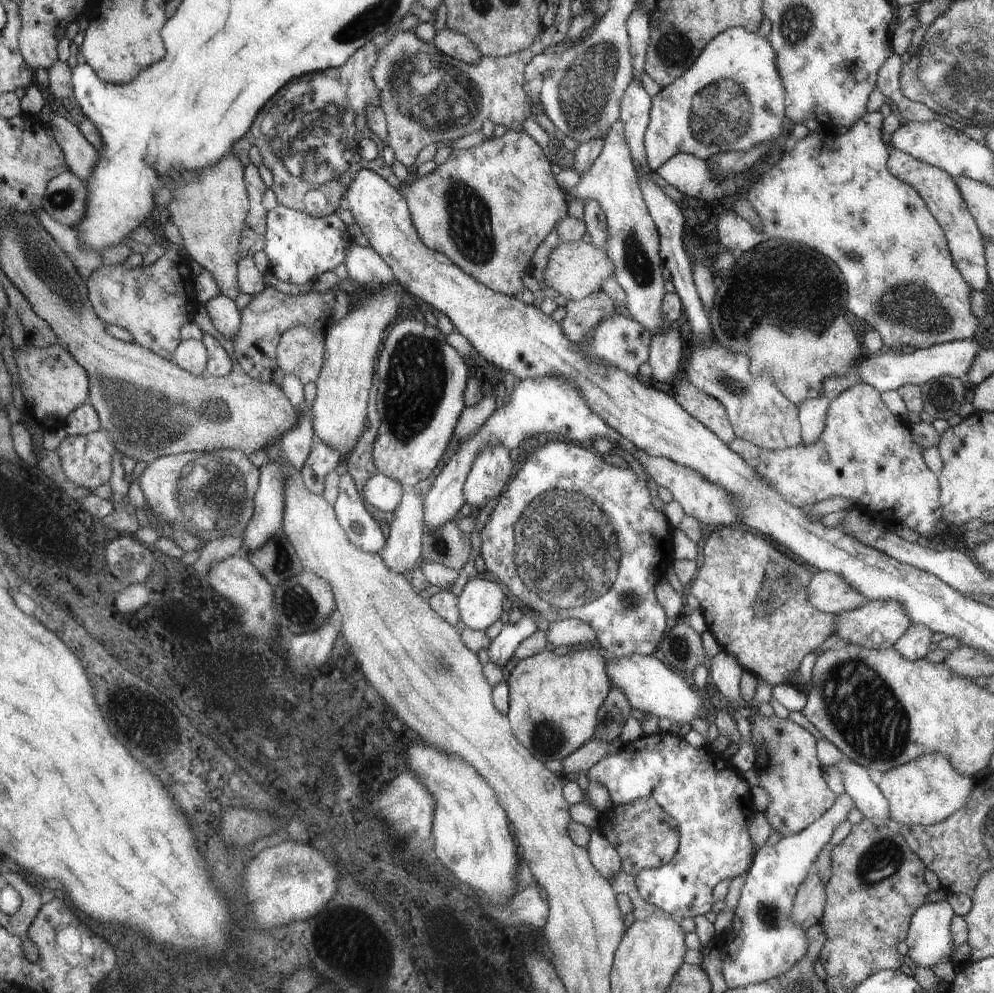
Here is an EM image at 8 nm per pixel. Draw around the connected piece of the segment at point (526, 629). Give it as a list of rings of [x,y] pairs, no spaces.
[[[534,613],[522,615],[516,624],[504,621],[500,634],[493,638],[493,642],[487,648],[489,660],[501,669],[505,670],[506,664],[514,656],[514,651],[522,640],[534,634],[538,630],[538,618]]]

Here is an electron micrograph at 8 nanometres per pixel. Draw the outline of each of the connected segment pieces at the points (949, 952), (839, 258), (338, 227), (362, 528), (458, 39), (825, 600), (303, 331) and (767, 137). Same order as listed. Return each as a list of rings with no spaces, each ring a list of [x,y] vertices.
[[[948,901],[926,902],[914,912],[905,943],[916,966],[932,968],[938,962],[950,960],[955,950],[950,922],[955,915]]]
[[[879,111],[867,113],[865,118],[856,122],[854,126],[850,126],[845,134],[837,134],[827,130],[820,135],[817,131],[810,131],[807,136],[798,140],[795,148],[790,153],[786,153],[782,158],[779,158],[778,163],[774,164],[771,170],[759,174],[752,181],[752,185],[744,192],[748,202],[752,204],[752,208],[758,212],[762,226],[760,228],[753,228],[750,222],[739,216],[720,216],[716,222],[719,240],[722,240],[722,244],[728,250],[742,250],[744,252],[744,250],[750,250],[750,248],[754,248],[756,244],[760,244],[764,240],[780,238],[780,240],[788,240],[788,242],[792,240],[792,242],[798,242],[798,244],[800,242],[804,245],[808,244],[808,246],[816,248],[818,252],[826,254],[830,260],[838,262],[838,266],[842,266],[842,272],[846,274],[846,284],[848,284],[850,290],[850,312],[856,318],[860,318],[866,324],[870,324],[876,332],[879,332],[883,339],[883,344],[891,347],[892,350],[900,350],[903,346],[925,349],[956,339],[972,339],[972,336],[976,334],[976,328],[978,328],[977,316],[973,313],[972,308],[972,287],[953,262],[953,255],[949,250],[949,241],[934,215],[928,210],[925,199],[918,194],[915,187],[899,179],[889,170],[889,166],[886,166],[886,162],[889,162],[888,146],[882,142],[880,128],[882,128],[883,120],[880,120],[878,116],[884,116],[884,114]]]
[[[278,204],[269,212],[268,226],[264,249],[269,260],[268,270],[292,284],[304,284],[323,272],[332,272],[339,264],[345,264],[346,253],[353,243],[348,226],[336,213],[319,217]]]
[[[348,471],[343,476],[340,476],[339,493],[333,507],[337,513],[338,522],[341,523],[346,534],[349,535],[349,539],[358,548],[362,548],[366,552],[378,553],[385,546],[387,537],[383,533],[379,522],[368,512],[369,506],[363,500],[363,497],[360,496],[354,478],[348,474]]]
[[[445,27],[443,30],[436,31],[432,43],[444,54],[458,58],[459,61],[478,64],[482,60],[481,50],[472,39],[449,28]]]
[[[818,571],[809,584],[809,600],[822,613],[840,614],[856,610],[870,600],[846,578],[830,571]]]
[[[300,324],[286,330],[277,346],[277,361],[284,374],[294,374],[302,384],[315,382],[326,368],[326,331],[306,328]]]
[[[732,27],[717,34],[702,50],[693,65],[668,86],[661,87],[652,99],[652,112],[645,132],[645,151],[649,168],[660,169],[678,153],[690,153],[709,159],[714,154],[751,150],[758,144],[777,140],[784,128],[785,81],[777,65],[777,51],[769,38],[742,27]]]

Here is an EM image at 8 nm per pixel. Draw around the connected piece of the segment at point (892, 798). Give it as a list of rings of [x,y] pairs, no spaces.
[[[942,752],[926,754],[925,757],[894,767],[883,773],[882,780],[877,783],[882,794],[889,802],[892,825],[907,825],[908,827],[916,825],[930,826],[942,822],[942,820],[954,814],[956,810],[960,810],[969,801],[969,797],[972,796],[972,792],[976,788],[976,778],[961,775],[953,766],[953,763],[950,762],[950,759],[946,758],[946,755]]]

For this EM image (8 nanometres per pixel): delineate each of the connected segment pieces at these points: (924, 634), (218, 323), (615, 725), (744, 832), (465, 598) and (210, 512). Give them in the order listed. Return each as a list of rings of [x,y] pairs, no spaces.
[[[912,622],[909,629],[894,643],[894,650],[900,651],[904,658],[910,660],[924,659],[935,638],[938,638],[937,635],[928,626]]]
[[[218,294],[216,298],[211,298],[204,304],[216,330],[232,340],[234,334],[238,334],[241,329],[241,312],[238,311],[235,301],[227,296]]]
[[[618,688],[610,689],[609,696],[597,713],[598,724],[594,738],[602,738],[604,742],[612,743],[619,738],[626,720],[632,714],[632,707],[628,699]]]
[[[662,732],[653,735],[646,734],[645,736],[642,736],[642,738],[638,738],[638,740],[627,742],[622,746],[622,749],[620,749],[618,754],[604,757],[592,766],[588,772],[585,772],[590,782],[600,782],[600,784],[607,786],[612,805],[618,806],[628,804],[628,802],[637,801],[638,798],[654,798],[654,800],[660,804],[662,810],[678,822],[680,832],[679,848],[672,857],[672,860],[658,868],[646,868],[636,875],[635,883],[637,884],[637,891],[642,900],[645,900],[648,904],[652,904],[652,906],[656,906],[656,908],[660,908],[660,910],[667,912],[671,917],[674,917],[677,920],[688,918],[688,916],[696,918],[696,916],[705,915],[706,912],[712,910],[712,904],[715,903],[714,900],[712,900],[712,888],[714,888],[718,882],[736,878],[736,876],[744,874],[744,872],[753,865],[752,852],[754,852],[754,844],[752,844],[752,838],[750,838],[750,834],[748,833],[748,820],[750,820],[756,812],[759,812],[759,810],[756,810],[756,807],[752,804],[750,786],[748,786],[748,782],[746,782],[744,777],[740,776],[740,773],[741,772],[736,770],[732,764],[728,764],[728,762],[724,760],[724,756],[718,756],[718,753],[714,752],[712,747],[694,748],[694,746],[690,746],[684,738]]]
[[[479,578],[468,581],[457,598],[462,625],[485,631],[500,620],[502,598],[504,592],[494,582]]]
[[[218,449],[158,457],[139,477],[149,513],[201,537],[244,530],[252,520],[261,470],[238,449]]]

